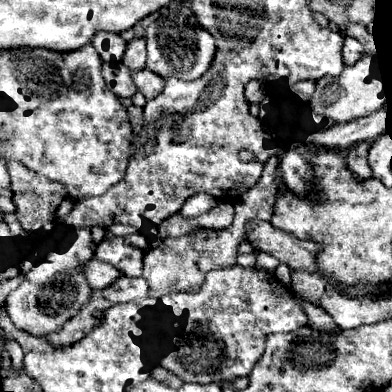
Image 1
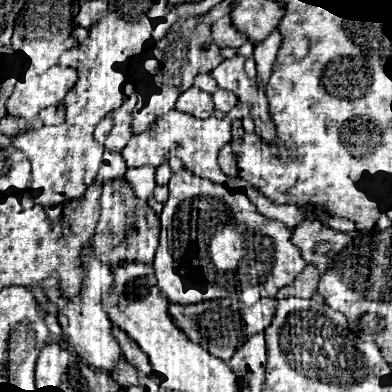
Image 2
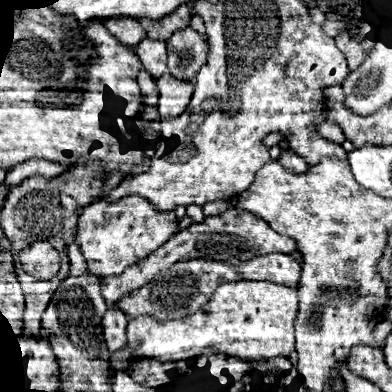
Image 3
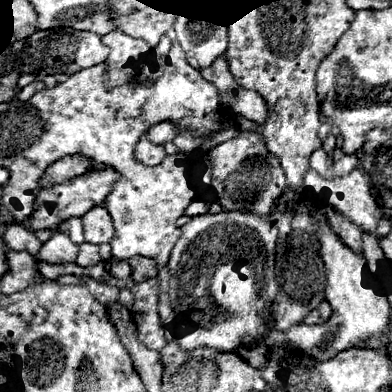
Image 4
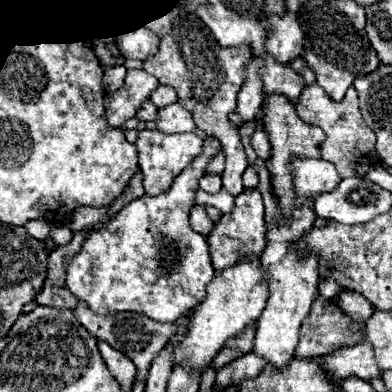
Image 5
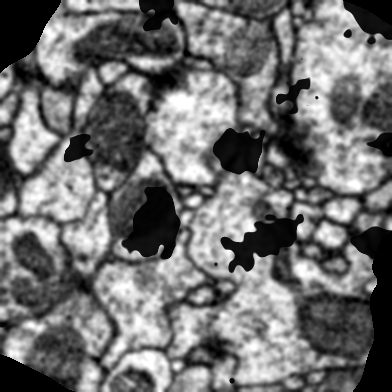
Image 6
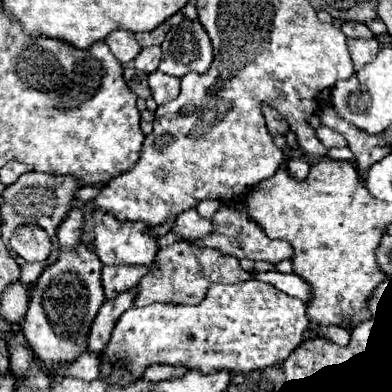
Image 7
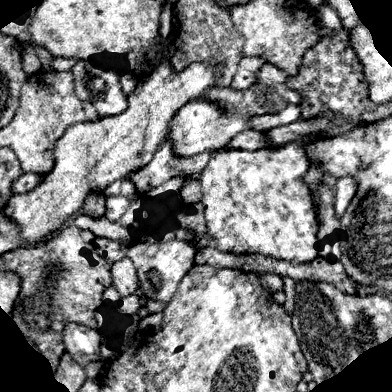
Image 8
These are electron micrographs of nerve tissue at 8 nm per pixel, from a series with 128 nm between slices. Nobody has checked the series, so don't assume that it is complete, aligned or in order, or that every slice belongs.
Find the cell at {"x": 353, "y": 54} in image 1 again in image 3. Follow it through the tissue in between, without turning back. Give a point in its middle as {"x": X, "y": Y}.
{"x": 359, "y": 41}

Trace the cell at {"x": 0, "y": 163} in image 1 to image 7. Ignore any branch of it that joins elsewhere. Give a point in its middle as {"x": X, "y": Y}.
{"x": 9, "y": 172}

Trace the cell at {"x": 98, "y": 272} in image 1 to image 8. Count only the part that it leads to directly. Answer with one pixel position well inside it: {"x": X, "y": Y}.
{"x": 164, "y": 164}

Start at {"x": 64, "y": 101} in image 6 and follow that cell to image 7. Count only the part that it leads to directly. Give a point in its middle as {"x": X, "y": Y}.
{"x": 156, "y": 373}

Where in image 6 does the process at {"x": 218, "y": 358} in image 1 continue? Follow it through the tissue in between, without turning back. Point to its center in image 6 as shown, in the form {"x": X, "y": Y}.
{"x": 43, "y": 194}

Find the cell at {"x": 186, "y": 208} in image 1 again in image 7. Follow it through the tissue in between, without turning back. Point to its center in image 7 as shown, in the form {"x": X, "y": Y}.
{"x": 206, "y": 209}

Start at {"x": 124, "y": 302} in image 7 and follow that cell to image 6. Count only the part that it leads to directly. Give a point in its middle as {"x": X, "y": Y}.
{"x": 109, "y": 72}

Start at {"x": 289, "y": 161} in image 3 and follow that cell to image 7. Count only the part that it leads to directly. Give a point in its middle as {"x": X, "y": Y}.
{"x": 297, "y": 168}

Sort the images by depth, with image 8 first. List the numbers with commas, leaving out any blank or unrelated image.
8, 5, 2, 4, 6, 3, 7, 1

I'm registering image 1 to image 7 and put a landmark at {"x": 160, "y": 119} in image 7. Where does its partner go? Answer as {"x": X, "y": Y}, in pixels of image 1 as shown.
{"x": 153, "y": 119}

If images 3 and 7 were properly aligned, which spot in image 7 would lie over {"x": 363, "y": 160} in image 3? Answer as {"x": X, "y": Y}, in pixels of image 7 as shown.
{"x": 365, "y": 164}

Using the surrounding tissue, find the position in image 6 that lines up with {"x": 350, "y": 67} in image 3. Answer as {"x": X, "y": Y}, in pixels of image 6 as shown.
{"x": 244, "y": 389}

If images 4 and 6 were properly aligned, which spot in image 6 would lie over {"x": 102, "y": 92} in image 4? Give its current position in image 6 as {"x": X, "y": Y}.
{"x": 257, "y": 348}

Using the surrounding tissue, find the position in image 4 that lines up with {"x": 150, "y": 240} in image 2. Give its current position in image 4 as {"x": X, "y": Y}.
{"x": 243, "y": 202}

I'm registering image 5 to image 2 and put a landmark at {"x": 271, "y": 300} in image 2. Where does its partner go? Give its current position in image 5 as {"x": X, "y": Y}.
{"x": 89, "y": 309}

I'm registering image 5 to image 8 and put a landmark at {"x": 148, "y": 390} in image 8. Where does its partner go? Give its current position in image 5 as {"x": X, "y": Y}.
{"x": 60, "y": 78}

